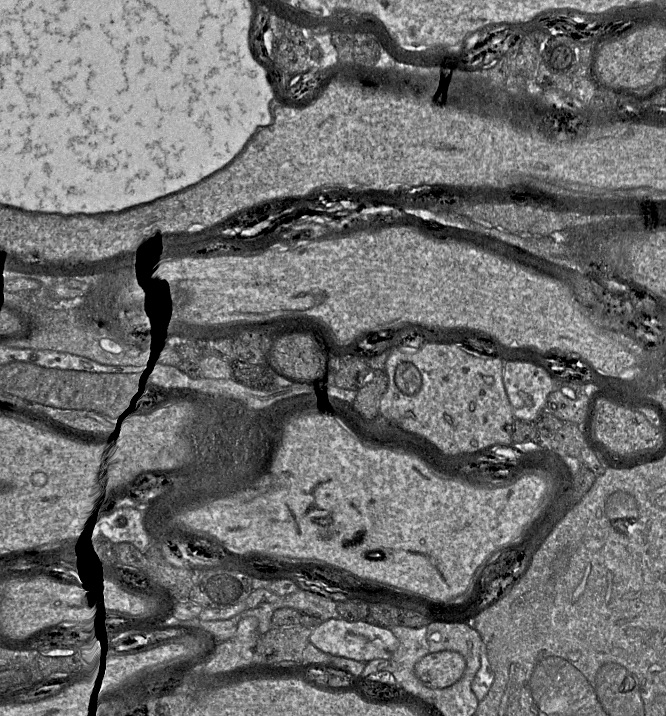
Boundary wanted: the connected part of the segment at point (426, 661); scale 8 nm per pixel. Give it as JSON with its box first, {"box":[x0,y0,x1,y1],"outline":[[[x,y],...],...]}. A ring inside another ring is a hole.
{"box":[414,651,465,689],"outline":[[[455,651],[429,653],[414,667],[417,678],[427,687],[442,689],[456,683],[464,674],[465,658]]]}

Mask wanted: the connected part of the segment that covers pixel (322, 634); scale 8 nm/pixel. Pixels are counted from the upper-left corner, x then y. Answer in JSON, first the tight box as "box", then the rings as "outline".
{"box":[309,619,399,662],"outline":[[[329,619],[312,630],[309,642],[322,652],[360,662],[390,659],[399,647],[399,640],[389,628],[369,624],[363,620]]]}

